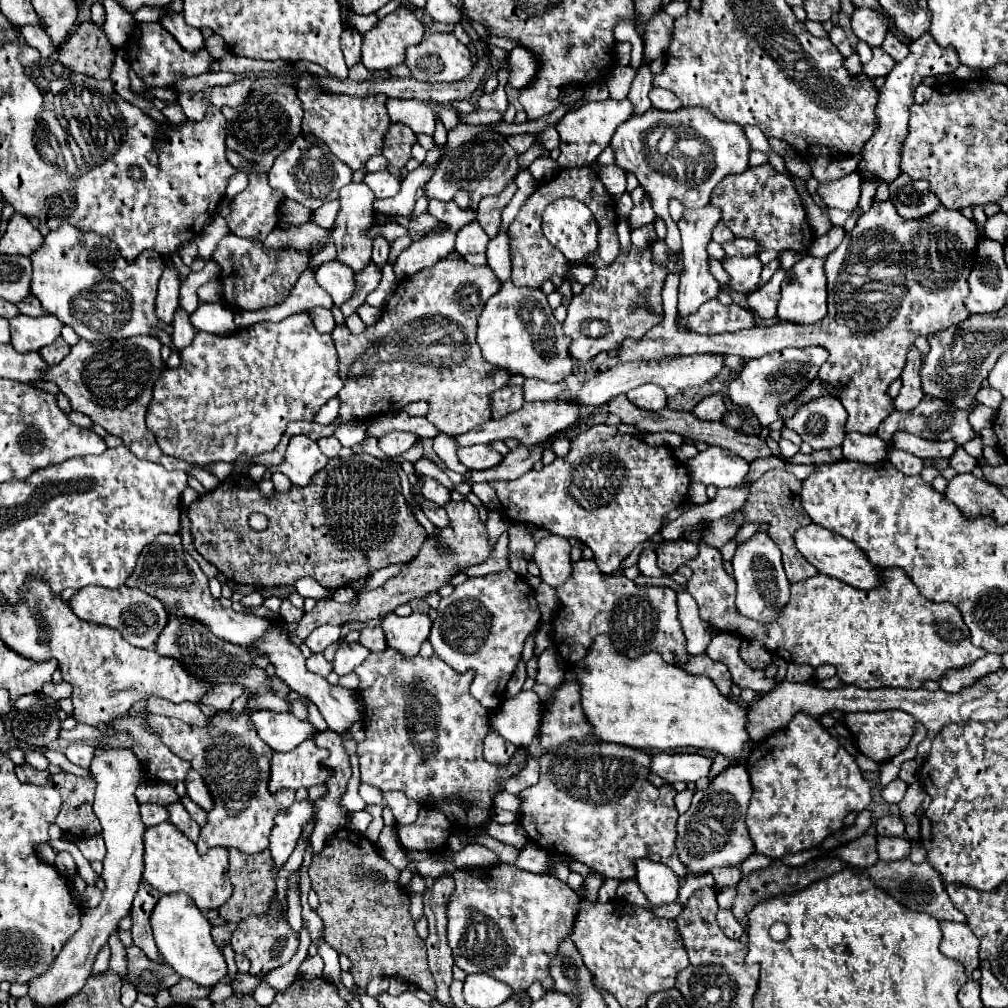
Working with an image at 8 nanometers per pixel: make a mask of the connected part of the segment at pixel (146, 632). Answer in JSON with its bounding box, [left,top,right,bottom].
[69,585,169,647]

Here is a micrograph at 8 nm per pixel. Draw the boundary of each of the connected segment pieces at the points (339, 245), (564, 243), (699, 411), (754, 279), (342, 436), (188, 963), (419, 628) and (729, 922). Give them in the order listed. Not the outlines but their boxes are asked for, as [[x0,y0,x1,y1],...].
[[333,183,375,271],[543,199,599,263],[693,393,725,421],[723,255,761,291],[333,421,365,447],[151,893,227,987],[381,613,431,657],[717,911,743,939]]

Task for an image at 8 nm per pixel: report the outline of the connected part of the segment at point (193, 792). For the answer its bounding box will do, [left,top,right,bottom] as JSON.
[185,769,213,811]

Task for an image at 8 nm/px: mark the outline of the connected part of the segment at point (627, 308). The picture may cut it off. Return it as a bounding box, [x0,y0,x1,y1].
[563,247,667,361]

